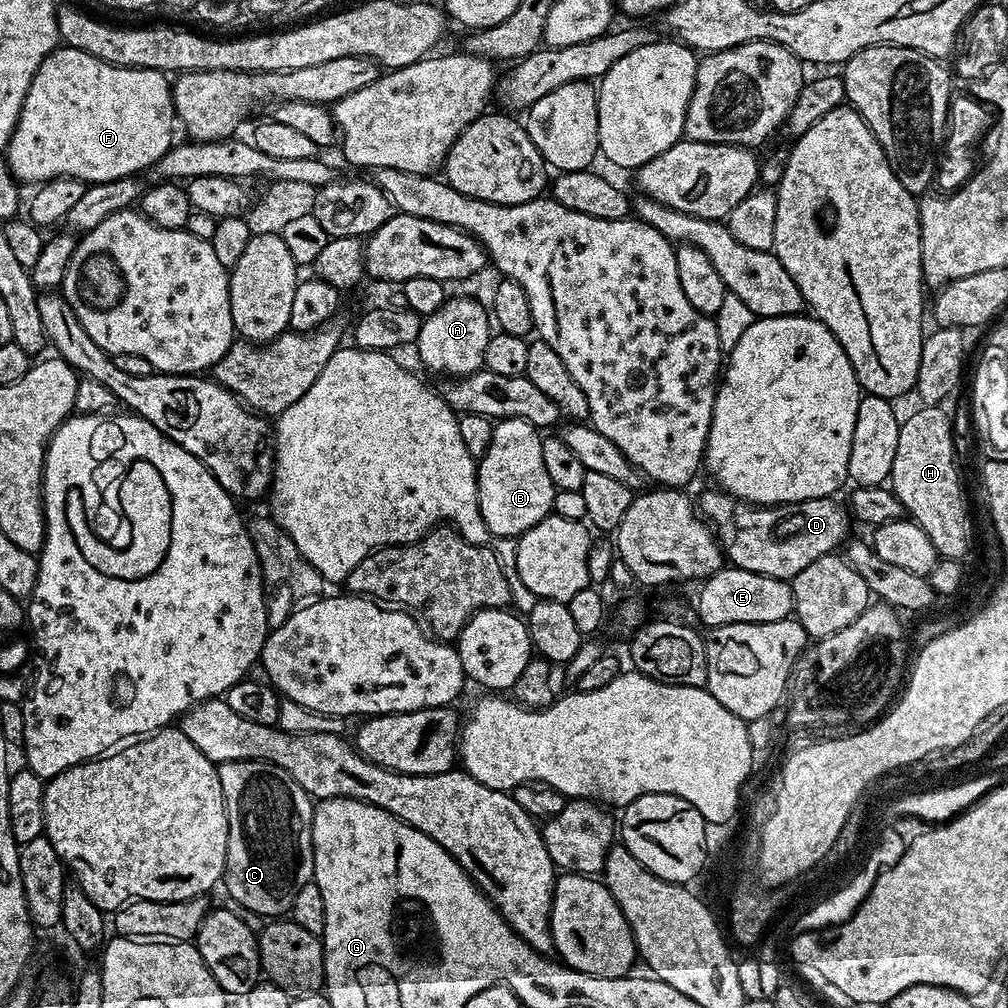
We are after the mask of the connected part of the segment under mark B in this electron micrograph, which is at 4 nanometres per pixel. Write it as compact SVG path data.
M521 416L495 421L490 446L486 454L478 460L476 481L480 519L486 522L493 537L518 538L523 532L530 530L530 526L538 526L538 522L553 515L553 504L558 489L554 486L554 482L550 482L550 473L542 462L542 436L536 427L523 420Z

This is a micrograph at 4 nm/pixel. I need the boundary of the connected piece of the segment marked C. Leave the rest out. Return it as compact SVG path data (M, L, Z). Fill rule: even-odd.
M261 760L219 765L228 815L228 845L222 879L230 894L263 918L280 918L291 909L294 894L313 883L313 797L282 766Z

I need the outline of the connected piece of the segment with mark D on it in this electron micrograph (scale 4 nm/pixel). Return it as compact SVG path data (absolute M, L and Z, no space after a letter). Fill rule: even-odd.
M715 490L698 496L698 511L708 521L727 563L770 578L791 581L810 562L835 553L849 539L850 512L831 496L803 500L797 504L753 506L729 492Z

